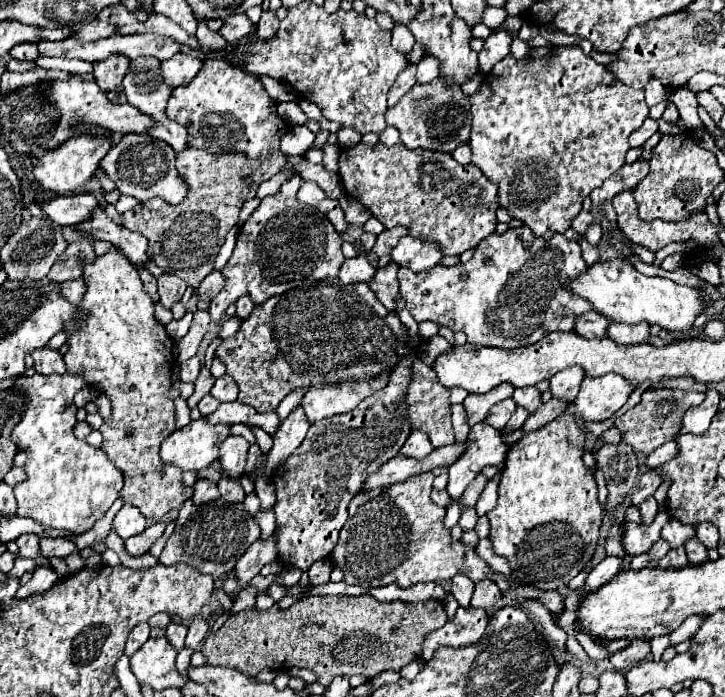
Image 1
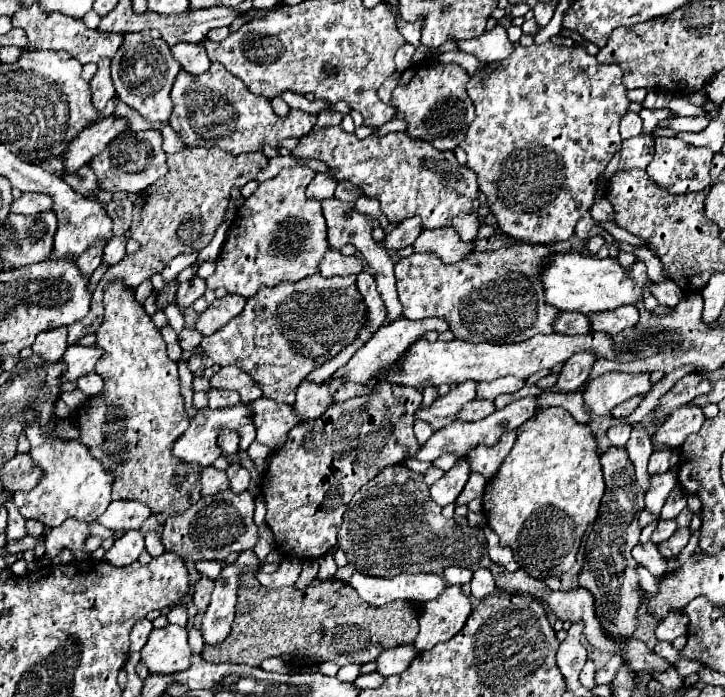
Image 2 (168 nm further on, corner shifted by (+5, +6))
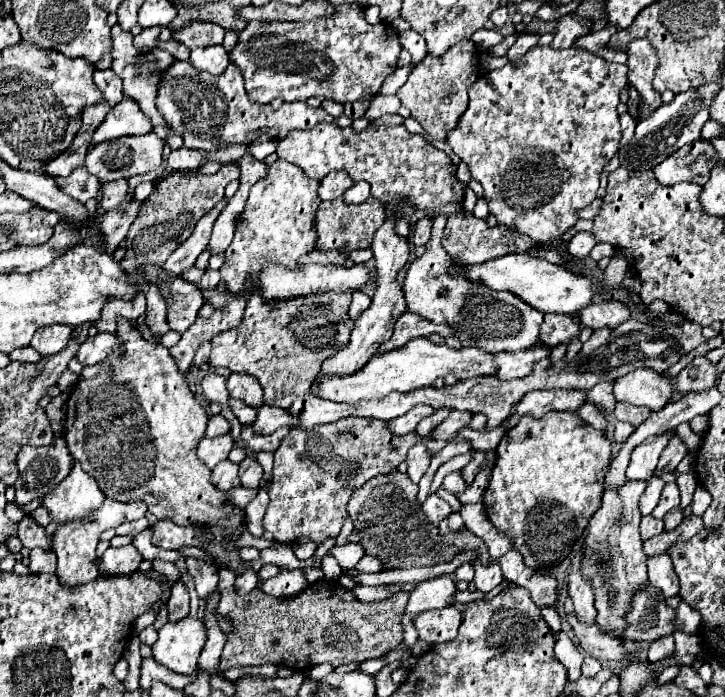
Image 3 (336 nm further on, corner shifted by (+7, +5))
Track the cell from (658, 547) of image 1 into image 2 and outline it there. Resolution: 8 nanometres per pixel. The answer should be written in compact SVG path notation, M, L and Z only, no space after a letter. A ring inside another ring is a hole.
M660 519L660 521L658 521L658 527L656 527L654 533L652 533L652 541L658 545L658 543L670 539L674 531L676 531L676 521L662 521L662 519Z

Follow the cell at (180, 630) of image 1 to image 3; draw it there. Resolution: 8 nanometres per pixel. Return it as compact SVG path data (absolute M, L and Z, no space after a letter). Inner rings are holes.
M178 580L168 598L168 620L178 622L188 616L188 610L190 610L190 596L188 596L188 590L184 588L184 584Z

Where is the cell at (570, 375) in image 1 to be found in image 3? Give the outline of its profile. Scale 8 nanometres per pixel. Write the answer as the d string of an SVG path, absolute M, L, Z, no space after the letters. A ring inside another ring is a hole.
M600 328L600 330L594 330L594 334L590 336L590 340L582 344L580 354L582 354L582 356L588 356L588 352L594 352L596 348L600 348L600 346L602 346L602 344L608 340L610 332L612 332L610 328Z

